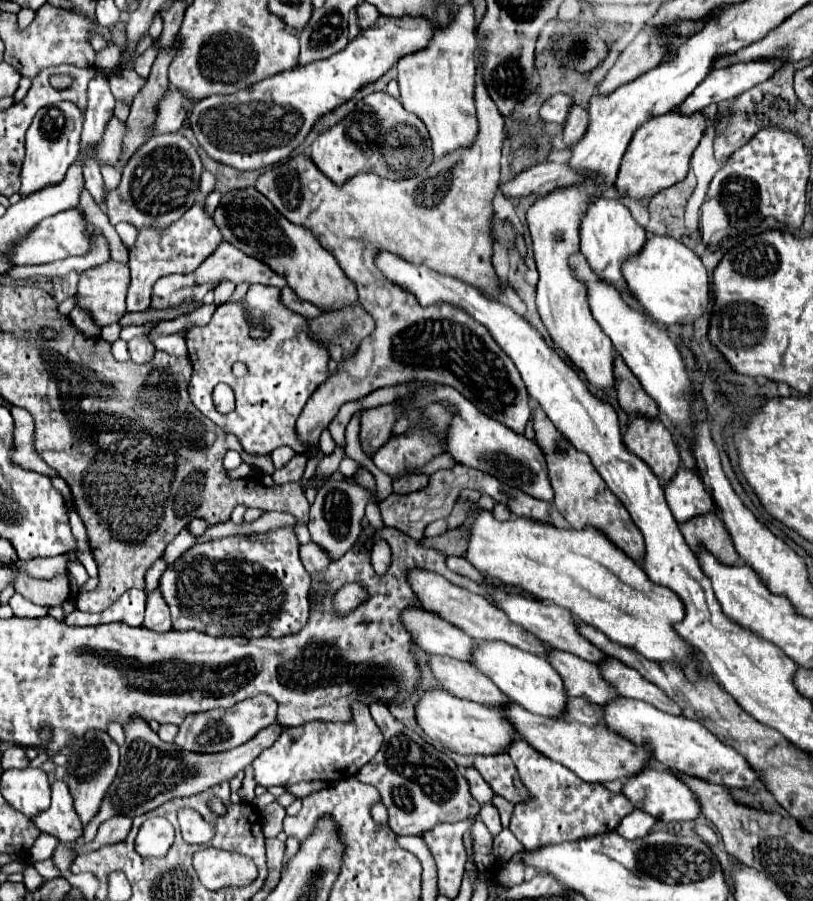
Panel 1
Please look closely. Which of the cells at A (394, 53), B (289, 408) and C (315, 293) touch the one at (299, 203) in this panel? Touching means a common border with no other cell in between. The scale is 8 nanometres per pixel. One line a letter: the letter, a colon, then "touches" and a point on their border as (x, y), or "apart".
A: touches (274, 164)
B: touches (301, 412)
C: touches (313, 235)

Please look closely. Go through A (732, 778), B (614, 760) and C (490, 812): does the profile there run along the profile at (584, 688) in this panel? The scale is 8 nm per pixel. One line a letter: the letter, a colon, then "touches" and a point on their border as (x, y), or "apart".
A: touches (610, 701)
B: touches (587, 699)
C: apart

